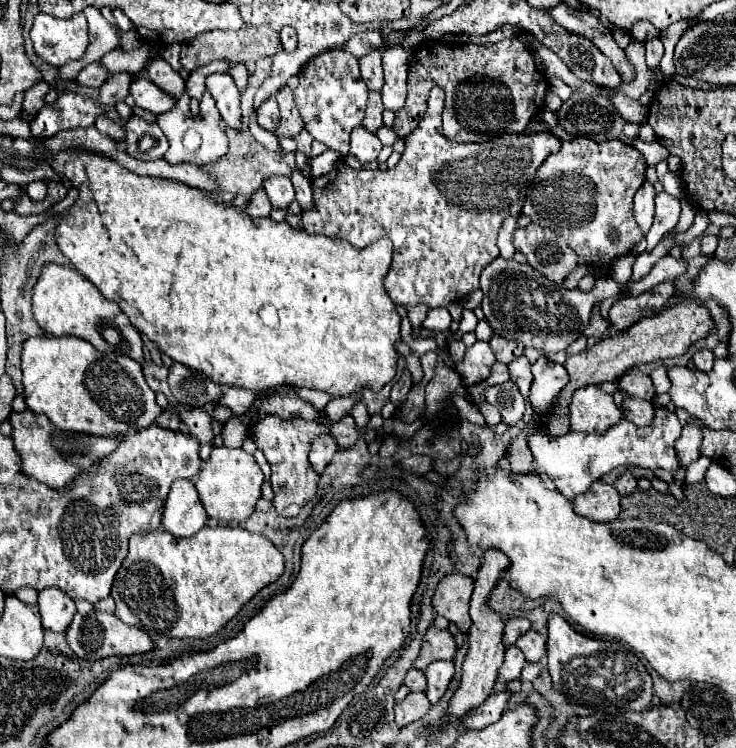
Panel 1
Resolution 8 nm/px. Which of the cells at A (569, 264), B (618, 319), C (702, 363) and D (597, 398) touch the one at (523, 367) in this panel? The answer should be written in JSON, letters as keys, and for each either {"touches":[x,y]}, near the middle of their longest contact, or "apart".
{"A":"apart","B":"apart","C":"apart","D":"apart"}

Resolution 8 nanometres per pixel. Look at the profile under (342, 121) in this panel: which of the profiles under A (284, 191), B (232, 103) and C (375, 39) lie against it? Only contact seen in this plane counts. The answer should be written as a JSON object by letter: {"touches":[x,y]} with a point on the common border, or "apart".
{"A":"apart","B":"apart","C":{"touches":[350,52]}}

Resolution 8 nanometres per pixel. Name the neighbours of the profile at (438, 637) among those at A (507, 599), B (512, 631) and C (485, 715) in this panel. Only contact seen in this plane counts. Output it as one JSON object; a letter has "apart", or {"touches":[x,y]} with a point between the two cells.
{"A":"apart","B":"apart","C":"apart"}

